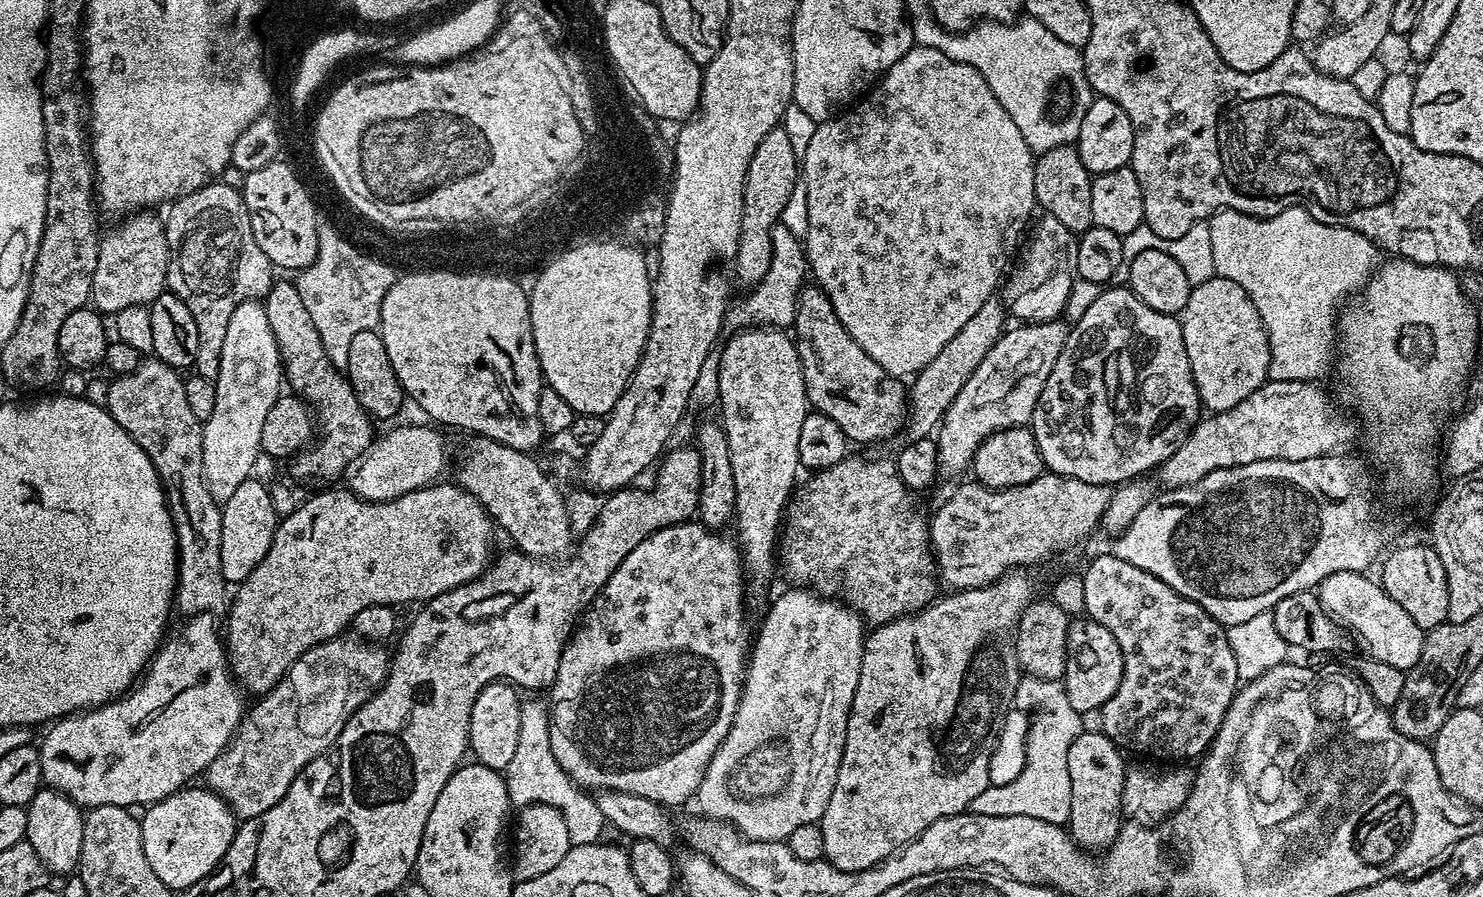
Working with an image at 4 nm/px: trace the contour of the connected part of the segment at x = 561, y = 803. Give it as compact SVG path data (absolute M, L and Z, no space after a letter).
M525 699L520 706L518 718L518 746L514 750L514 758L510 758L510 766L502 775L506 782L509 805L522 809L528 804L545 804L552 806L566 818L568 843L594 844L601 839L606 829L606 821L602 810L598 810L595 799L577 784L558 766L558 758L554 758L554 750L550 750L550 708L540 700Z

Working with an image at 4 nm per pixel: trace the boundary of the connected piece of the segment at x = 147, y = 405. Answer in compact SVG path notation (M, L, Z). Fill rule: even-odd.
M155 358L141 359L140 365L130 374L116 376L108 386L108 412L146 450L150 462L164 487L164 501L168 503L168 513L172 515L172 525L176 531L176 555L178 557L178 576L182 581L177 583L174 593L175 603L184 614L210 612L220 614L225 611L226 600L220 595L226 589L222 574L222 518L221 505L210 494L204 481L202 470L202 421L194 418L190 405L186 402L186 390L181 373L170 365Z

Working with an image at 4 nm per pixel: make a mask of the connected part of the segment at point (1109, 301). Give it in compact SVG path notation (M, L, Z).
M1116 286L1105 287L1100 296L1094 298L1090 310L1086 310L1086 314L1082 314L1082 318L1071 325L1068 340L1062 346L1062 354L1058 354L1058 362L1054 362L1054 370L1050 370L1050 378L1046 378L1046 386L1042 386L1042 394L1038 398L1036 409L1032 412L1030 427L1047 471L1055 472L1058 476L1078 478L1082 482L1091 484L1120 486L1143 477L1145 475L1143 472L1148 472L1151 468L1152 471L1159 469L1160 465L1166 462L1166 458L1174 454L1176 447L1191 434L1192 427L1201 419L1202 405L1198 386L1194 382L1194 374L1190 370L1190 358L1186 358L1186 342L1180 320L1176 316L1167 316L1165 312L1146 306L1146 302L1137 298L1127 286L1112 287Z

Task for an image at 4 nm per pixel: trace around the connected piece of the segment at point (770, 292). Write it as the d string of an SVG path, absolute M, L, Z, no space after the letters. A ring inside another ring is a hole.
M777 223L772 231L772 261L760 284L751 289L744 308L753 325L771 326L781 330L795 325L796 305L800 303L800 290L809 279L808 254L804 251L801 237L790 234L786 226Z

